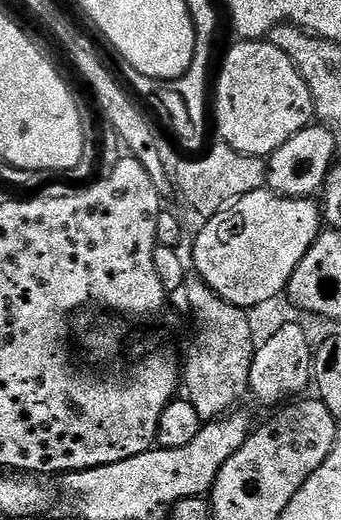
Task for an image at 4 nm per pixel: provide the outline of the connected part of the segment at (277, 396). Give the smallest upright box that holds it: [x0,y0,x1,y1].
[249,322,314,407]

